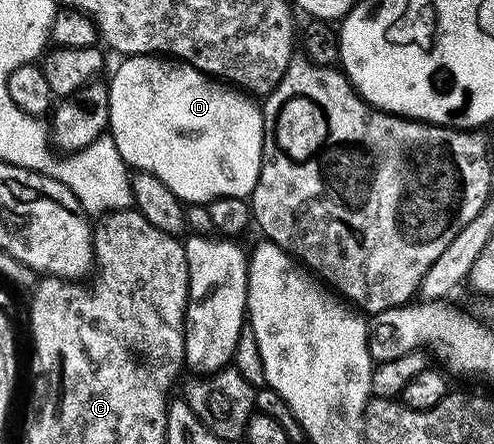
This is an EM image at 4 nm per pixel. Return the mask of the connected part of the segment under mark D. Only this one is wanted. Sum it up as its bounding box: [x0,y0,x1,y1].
[107,55,265,205]

